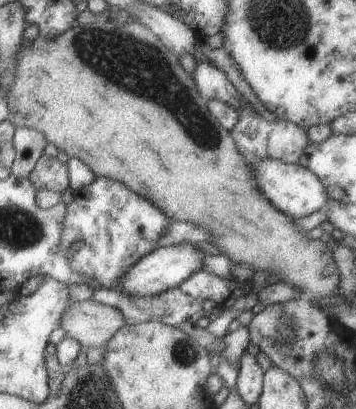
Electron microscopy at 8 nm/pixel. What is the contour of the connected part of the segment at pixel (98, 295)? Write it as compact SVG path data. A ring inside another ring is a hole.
M98 286L93 287L92 291L93 295L88 300L117 308L117 310L123 314L123 320L125 320L126 325L158 321L171 327L179 327L179 324L182 322L187 321L194 324L198 319L205 316L201 302L184 294L178 287L153 296L129 296L129 294L123 294L123 292L115 288L107 289Z

